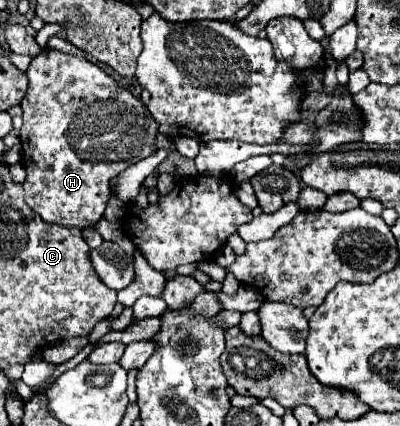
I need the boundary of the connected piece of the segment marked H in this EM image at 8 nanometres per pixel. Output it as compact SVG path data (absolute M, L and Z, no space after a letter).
M46 49L46 53L40 53L38 57L32 59L28 71L26 71L28 79L30 79L30 89L22 101L22 109L24 109L24 127L20 129L20 141L22 141L22 163L26 167L26 181L24 181L24 201L30 205L30 209L34 209L46 223L58 223L58 225L66 225L66 227L92 227L94 223L98 223L104 215L106 203L112 195L110 191L110 179L120 175L126 167L130 167L132 163L146 159L150 155L156 153L156 135L158 135L158 123L154 121L154 117L150 117L150 111L146 109L146 105L134 97L126 87L122 87L118 81L112 79L112 75L108 75L108 71L104 71L100 65L96 65L94 61L88 61L84 57L74 57L56 49Z

